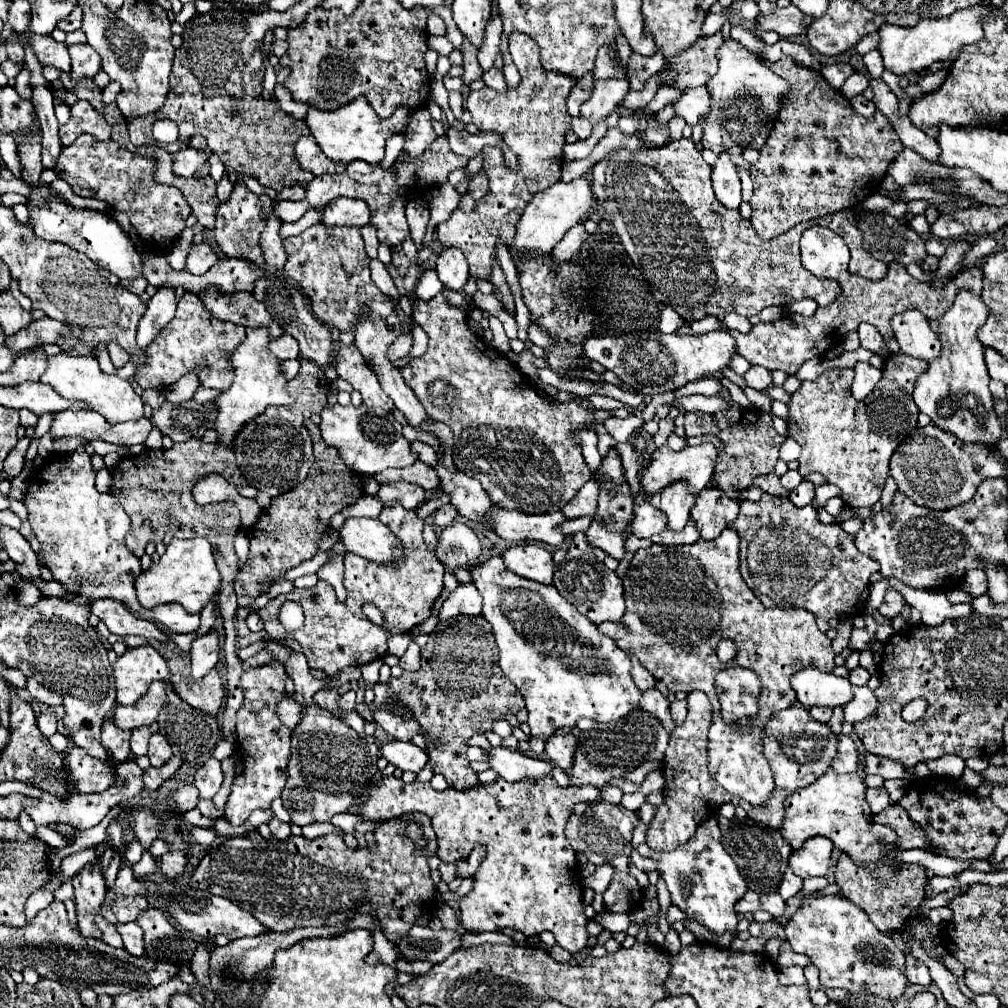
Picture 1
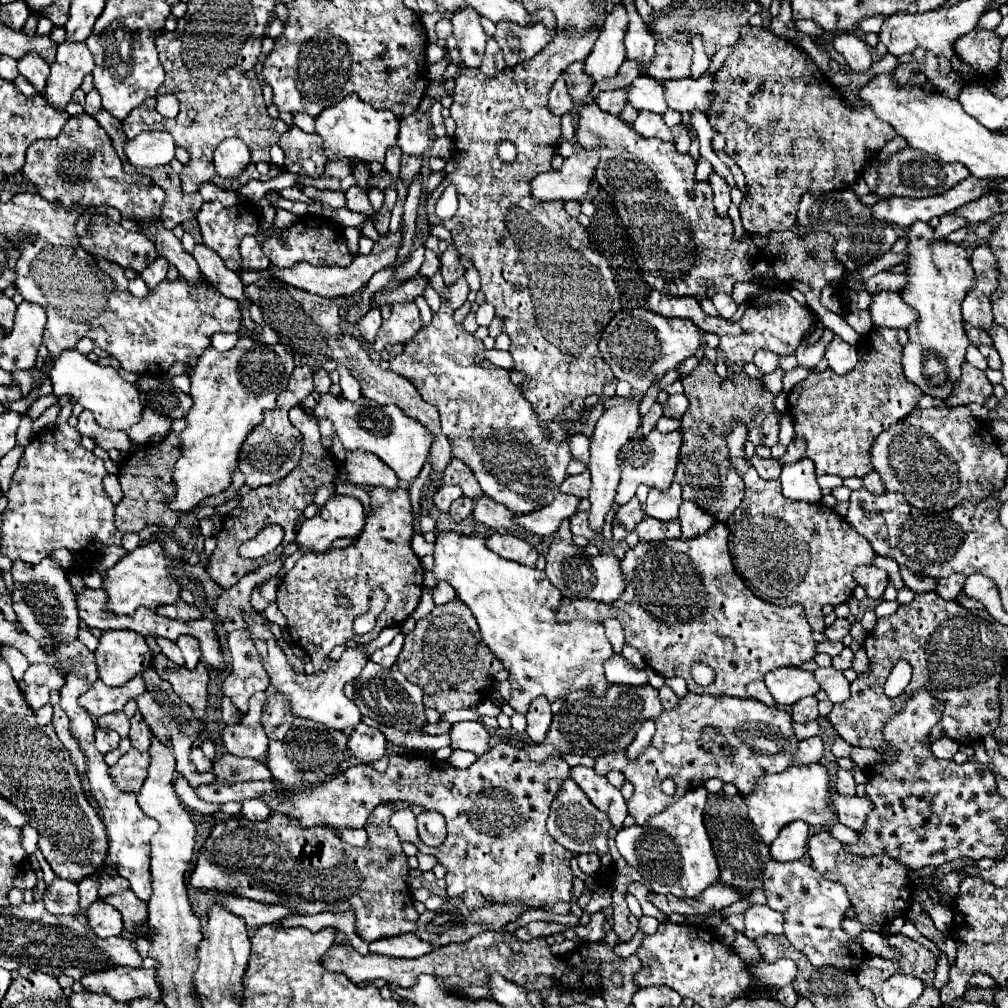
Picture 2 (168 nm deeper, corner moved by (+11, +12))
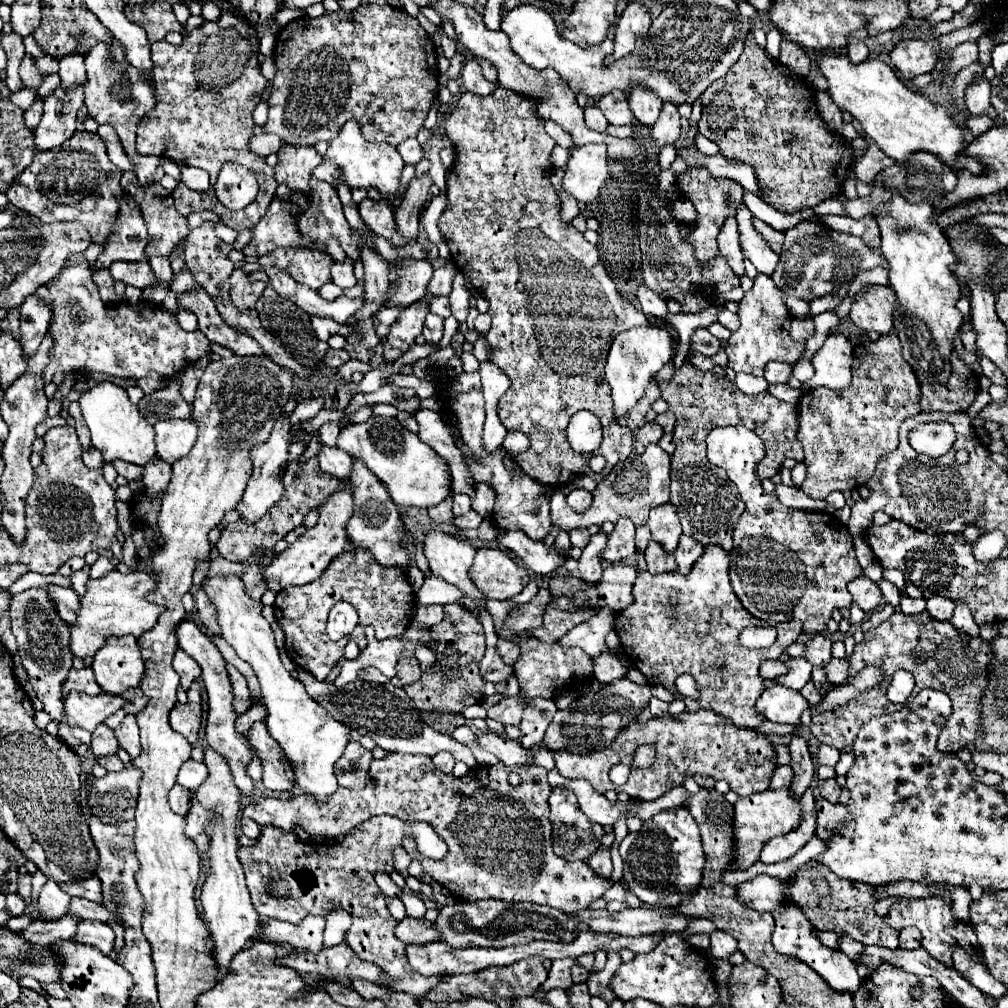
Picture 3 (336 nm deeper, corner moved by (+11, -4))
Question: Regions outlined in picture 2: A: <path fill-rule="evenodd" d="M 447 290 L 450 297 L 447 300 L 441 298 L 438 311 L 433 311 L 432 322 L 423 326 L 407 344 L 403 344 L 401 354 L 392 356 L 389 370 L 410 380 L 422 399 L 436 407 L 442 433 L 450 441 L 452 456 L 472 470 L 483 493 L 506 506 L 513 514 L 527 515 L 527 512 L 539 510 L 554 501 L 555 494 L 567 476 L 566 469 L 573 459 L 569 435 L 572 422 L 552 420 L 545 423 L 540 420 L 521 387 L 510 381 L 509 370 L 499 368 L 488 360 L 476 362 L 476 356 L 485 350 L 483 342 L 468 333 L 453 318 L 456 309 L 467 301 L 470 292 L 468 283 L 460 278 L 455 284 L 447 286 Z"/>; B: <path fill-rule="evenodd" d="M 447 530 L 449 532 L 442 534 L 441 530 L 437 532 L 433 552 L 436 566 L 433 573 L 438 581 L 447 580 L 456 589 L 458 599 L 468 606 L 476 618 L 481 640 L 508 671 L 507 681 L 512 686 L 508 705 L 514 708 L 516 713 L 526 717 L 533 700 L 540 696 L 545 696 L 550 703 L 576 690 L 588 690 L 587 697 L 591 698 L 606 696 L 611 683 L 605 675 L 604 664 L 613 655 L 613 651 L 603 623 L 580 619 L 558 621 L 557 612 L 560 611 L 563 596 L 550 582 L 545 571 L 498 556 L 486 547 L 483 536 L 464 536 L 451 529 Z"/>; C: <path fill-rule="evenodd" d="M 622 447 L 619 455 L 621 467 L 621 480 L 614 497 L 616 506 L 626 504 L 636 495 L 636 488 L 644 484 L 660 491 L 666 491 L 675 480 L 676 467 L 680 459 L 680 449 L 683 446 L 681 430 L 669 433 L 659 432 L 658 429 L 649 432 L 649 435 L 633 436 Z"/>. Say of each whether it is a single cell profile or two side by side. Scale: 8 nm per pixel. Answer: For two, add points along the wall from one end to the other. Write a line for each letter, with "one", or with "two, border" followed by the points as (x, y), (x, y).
A: one
B: one
C: one

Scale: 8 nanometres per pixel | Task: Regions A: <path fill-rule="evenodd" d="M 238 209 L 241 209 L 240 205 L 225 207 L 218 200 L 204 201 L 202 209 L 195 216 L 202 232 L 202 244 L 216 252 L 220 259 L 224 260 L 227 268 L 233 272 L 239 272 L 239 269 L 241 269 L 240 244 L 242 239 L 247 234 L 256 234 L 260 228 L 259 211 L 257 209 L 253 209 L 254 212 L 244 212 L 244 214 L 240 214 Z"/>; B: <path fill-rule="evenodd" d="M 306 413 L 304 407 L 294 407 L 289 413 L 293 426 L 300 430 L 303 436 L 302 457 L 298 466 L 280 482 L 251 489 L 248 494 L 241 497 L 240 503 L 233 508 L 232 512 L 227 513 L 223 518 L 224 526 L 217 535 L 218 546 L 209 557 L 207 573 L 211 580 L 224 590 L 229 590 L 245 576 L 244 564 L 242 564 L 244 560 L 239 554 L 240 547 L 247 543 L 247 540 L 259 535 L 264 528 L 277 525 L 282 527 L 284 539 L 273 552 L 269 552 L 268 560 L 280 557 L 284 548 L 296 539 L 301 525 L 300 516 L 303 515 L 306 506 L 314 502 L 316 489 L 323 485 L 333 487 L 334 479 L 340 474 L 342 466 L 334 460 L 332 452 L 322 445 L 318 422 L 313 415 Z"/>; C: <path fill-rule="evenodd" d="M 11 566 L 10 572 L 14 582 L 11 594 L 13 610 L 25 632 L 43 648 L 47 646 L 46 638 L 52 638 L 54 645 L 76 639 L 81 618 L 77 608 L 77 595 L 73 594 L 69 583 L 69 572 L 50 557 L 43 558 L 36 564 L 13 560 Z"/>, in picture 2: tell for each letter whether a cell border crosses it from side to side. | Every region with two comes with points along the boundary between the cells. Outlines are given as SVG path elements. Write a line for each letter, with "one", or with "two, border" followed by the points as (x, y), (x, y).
A: one
B: one
C: one

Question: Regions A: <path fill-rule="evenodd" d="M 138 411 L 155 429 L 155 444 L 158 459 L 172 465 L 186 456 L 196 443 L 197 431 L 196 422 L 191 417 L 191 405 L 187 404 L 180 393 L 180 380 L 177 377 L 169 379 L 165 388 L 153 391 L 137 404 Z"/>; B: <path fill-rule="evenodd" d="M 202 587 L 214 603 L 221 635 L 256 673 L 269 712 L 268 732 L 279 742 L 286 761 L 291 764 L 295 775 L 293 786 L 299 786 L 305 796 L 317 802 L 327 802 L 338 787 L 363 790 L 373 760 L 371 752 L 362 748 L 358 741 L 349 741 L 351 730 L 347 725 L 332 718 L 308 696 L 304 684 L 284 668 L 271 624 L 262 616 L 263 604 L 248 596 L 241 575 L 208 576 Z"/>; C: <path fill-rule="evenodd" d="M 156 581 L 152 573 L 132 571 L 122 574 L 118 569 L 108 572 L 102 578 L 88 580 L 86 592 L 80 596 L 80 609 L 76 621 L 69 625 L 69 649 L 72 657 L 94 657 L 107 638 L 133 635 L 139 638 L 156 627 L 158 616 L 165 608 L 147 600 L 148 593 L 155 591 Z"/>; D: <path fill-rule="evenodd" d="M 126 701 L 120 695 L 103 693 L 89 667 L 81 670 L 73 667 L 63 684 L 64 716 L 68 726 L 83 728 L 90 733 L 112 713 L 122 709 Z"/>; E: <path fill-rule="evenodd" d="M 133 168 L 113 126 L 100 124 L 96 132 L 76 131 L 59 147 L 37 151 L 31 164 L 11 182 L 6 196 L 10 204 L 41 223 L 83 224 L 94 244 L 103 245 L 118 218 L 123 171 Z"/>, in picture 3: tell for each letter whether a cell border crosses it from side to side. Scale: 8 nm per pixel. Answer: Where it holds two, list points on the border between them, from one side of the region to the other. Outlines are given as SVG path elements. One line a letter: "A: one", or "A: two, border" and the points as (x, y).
A: two, border (191, 417), (164, 419), (154, 425)
B: two, border (349, 741), (342, 754), (334, 763), (333, 771), (339, 786)
C: one
D: two, border (102, 693), (91, 694), (71, 689), (63, 697)
E: two, border (94, 133), (99, 135), (109, 159), (122, 171)

